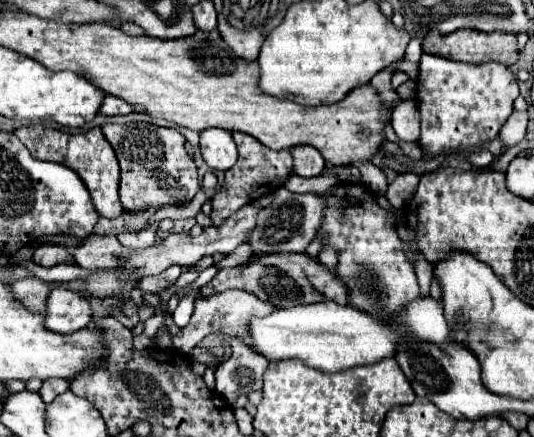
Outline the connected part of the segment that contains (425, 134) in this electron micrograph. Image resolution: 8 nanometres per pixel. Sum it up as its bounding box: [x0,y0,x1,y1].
[416,54,516,156]

